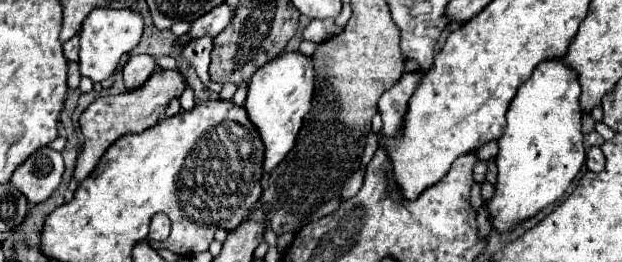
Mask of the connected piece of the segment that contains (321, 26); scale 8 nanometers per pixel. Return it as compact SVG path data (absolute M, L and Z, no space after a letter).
M313 19L305 29L303 29L303 39L305 41L313 41L313 43L323 43L329 37L335 37L337 33L341 33L345 27L337 27L337 25L325 25L325 21L321 19Z

